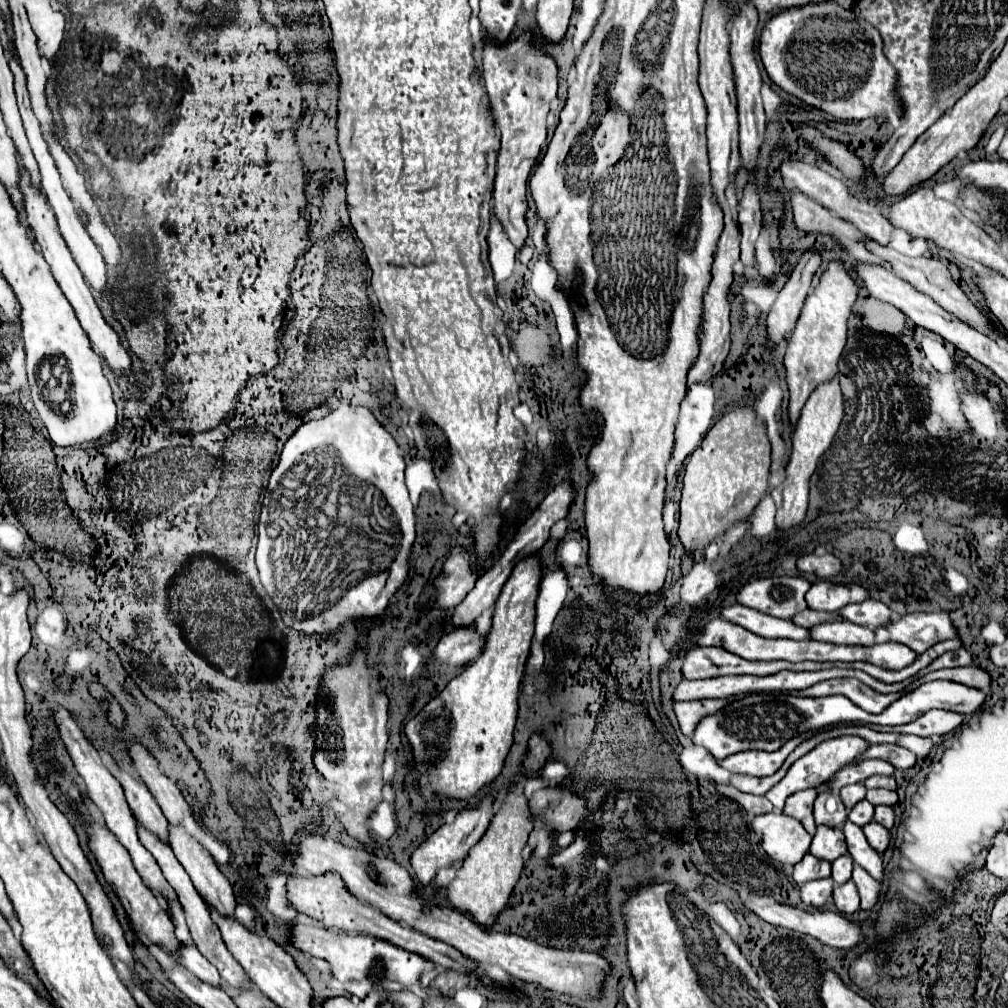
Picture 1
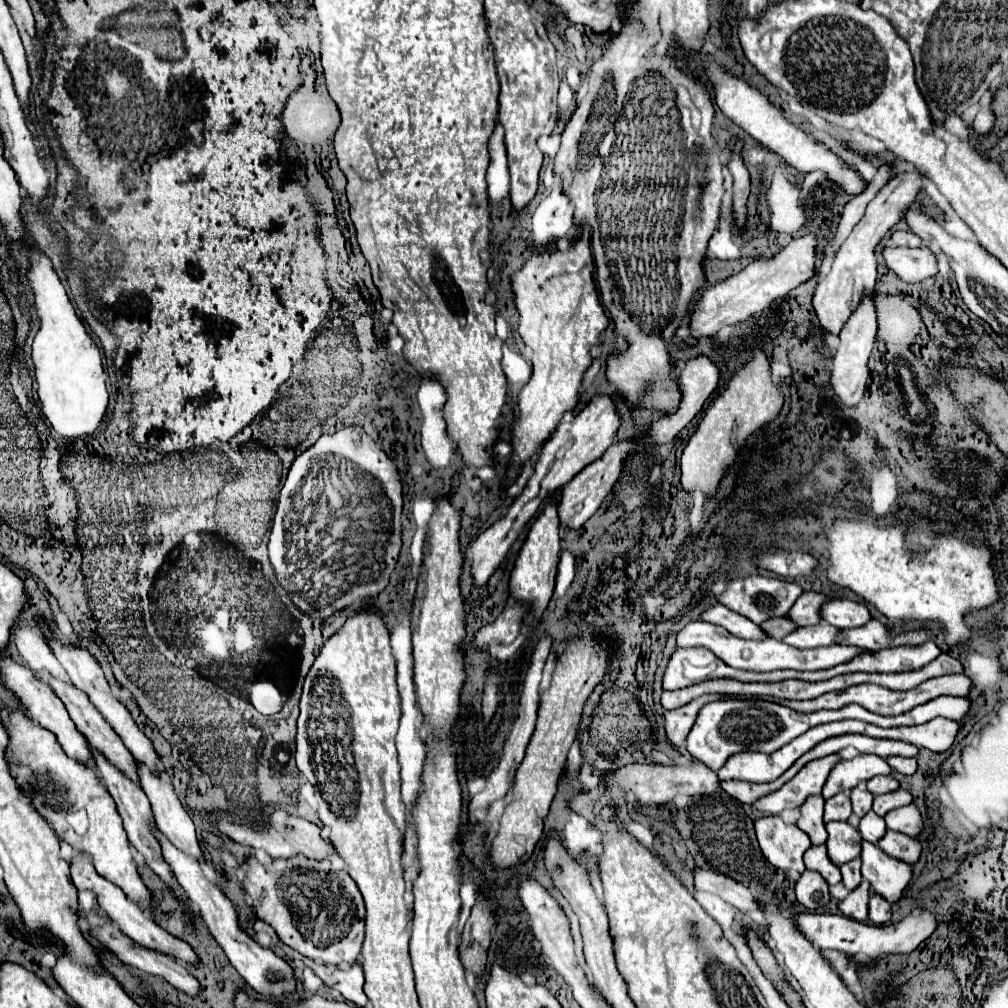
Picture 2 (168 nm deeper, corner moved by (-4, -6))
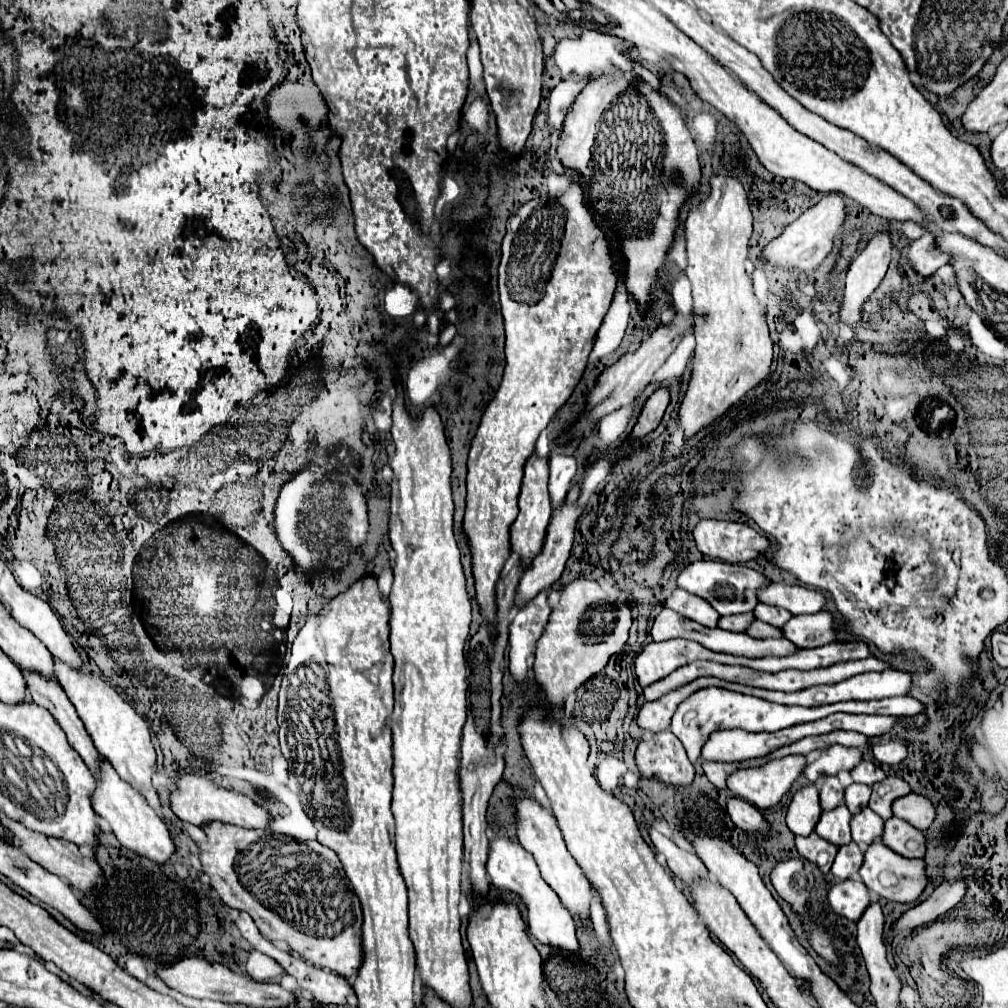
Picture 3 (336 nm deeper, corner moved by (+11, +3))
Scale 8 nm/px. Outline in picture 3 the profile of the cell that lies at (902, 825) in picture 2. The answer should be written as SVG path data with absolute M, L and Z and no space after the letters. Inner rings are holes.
M911 792L893 804L893 814L897 818L907 820L909 824L917 826L919 830L927 830L933 824L937 812L935 812L935 806L929 798Z

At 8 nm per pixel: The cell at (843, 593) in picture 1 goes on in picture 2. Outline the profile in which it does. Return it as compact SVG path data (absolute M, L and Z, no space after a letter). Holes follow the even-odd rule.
M806 591L800 595L800 599L794 603L792 611L788 613L788 617L800 625L800 627L806 627L806 625L816 625L822 621L822 607L830 601L828 595L824 593L816 593L816 591Z

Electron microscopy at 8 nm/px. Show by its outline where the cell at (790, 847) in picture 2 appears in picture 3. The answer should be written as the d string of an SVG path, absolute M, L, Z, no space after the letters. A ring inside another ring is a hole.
M729 798L725 808L727 808L727 814L731 816L731 820L745 832L765 834L769 830L769 824L761 816L761 812L755 806L751 806L747 800L743 800L743 798Z

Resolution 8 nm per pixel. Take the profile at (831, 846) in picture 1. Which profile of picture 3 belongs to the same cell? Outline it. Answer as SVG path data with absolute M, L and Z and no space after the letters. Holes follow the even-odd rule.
M841 804L835 810L829 810L829 812L821 814L821 820L819 820L815 832L821 838L825 838L825 840L829 840L837 846L843 846L843 844L851 842L849 822L851 822L851 812L845 804Z

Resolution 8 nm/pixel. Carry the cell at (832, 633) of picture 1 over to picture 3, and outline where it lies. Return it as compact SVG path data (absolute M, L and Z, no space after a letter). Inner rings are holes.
M753 620L749 626L749 630L745 630L745 634L753 636L753 638L781 638L781 630L775 628L775 626L769 626L769 624L763 624L763 622L757 622Z

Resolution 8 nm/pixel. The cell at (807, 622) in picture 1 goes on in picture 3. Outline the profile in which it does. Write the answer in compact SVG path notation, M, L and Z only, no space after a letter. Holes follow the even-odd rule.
M735 614L735 616L721 616L717 626L729 632L745 632L745 628L753 622L753 614Z

